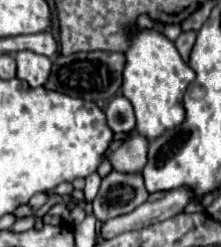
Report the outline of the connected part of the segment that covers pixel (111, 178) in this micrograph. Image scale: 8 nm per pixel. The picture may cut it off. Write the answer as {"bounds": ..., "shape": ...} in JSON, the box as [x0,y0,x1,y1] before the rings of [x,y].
{"bounds":[94,170,148,222],"shape":[[[112,170],[94,198],[94,216],[98,222],[106,222],[114,216],[132,212],[136,206],[148,200],[148,190],[144,190],[142,174],[122,174]]]}

